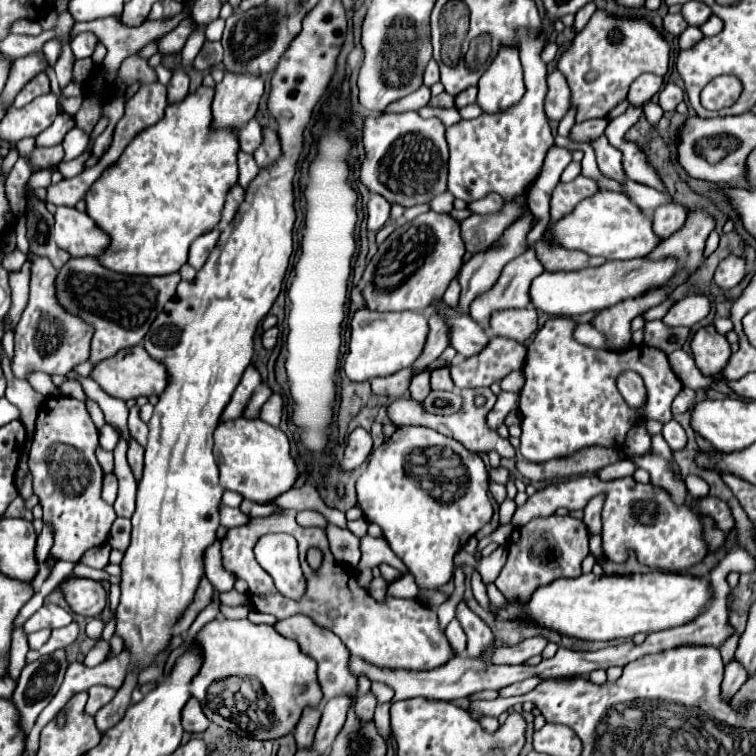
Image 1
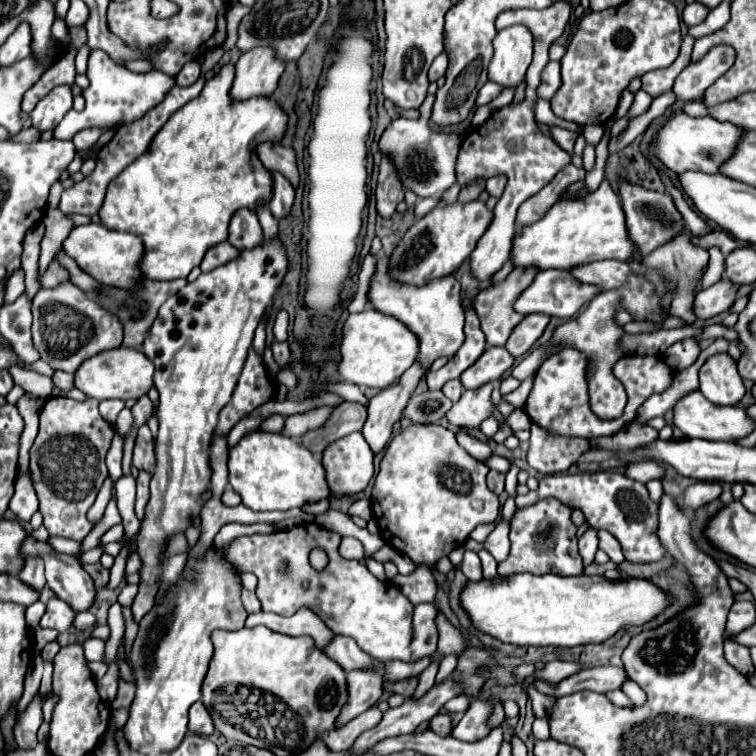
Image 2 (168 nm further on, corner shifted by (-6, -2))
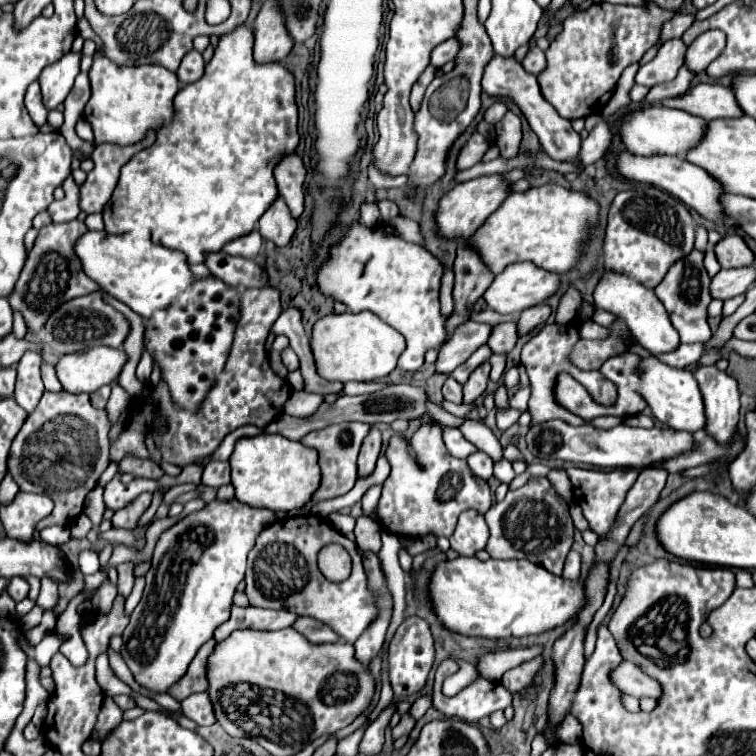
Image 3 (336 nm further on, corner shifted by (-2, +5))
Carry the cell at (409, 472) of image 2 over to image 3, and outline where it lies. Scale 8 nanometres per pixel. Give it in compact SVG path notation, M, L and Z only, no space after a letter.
M423 423L409 439L395 433L387 445L385 457L391 463L391 473L383 483L383 493L377 505L377 521L385 531L397 537L451 537L457 517L463 511L475 509L479 513L487 513L491 507L487 481L475 477L467 461L447 455L439 423Z

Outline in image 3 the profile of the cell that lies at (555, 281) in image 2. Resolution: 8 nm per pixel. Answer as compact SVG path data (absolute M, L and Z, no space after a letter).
M531 261L525 263L515 263L509 265L503 273L495 275L493 283L489 285L489 289L485 291L483 299L487 301L487 305L491 309L495 309L497 313L511 313L511 315L519 315L523 309L527 307L535 307L539 303L545 303L549 297L553 297L561 287L561 275L559 273L551 273L545 271L541 267L537 267Z

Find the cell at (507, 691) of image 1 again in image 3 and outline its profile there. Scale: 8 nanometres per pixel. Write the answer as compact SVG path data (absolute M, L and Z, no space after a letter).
M621 661L611 673L609 679L615 687L619 687L623 693L629 693L633 697L653 697L657 699L661 689L659 683L651 677L647 677L637 665L631 661Z

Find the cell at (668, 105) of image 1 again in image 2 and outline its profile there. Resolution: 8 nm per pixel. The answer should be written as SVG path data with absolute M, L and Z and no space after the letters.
M715 46L697 62L691 62L683 72L677 76L673 92L679 100L701 100L703 92L723 76L735 62L735 50L731 46Z

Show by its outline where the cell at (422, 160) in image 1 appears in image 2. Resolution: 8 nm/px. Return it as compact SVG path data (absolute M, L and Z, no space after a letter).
M427 94L425 102L419 106L419 118L417 120L405 120L397 118L391 122L391 126L381 136L381 152L395 158L395 166L399 170L399 178L405 188L411 188L419 198L427 196L441 196L451 184L455 184L455 160L459 156L461 138L455 138L453 134L433 132L429 124L431 106L435 96Z

